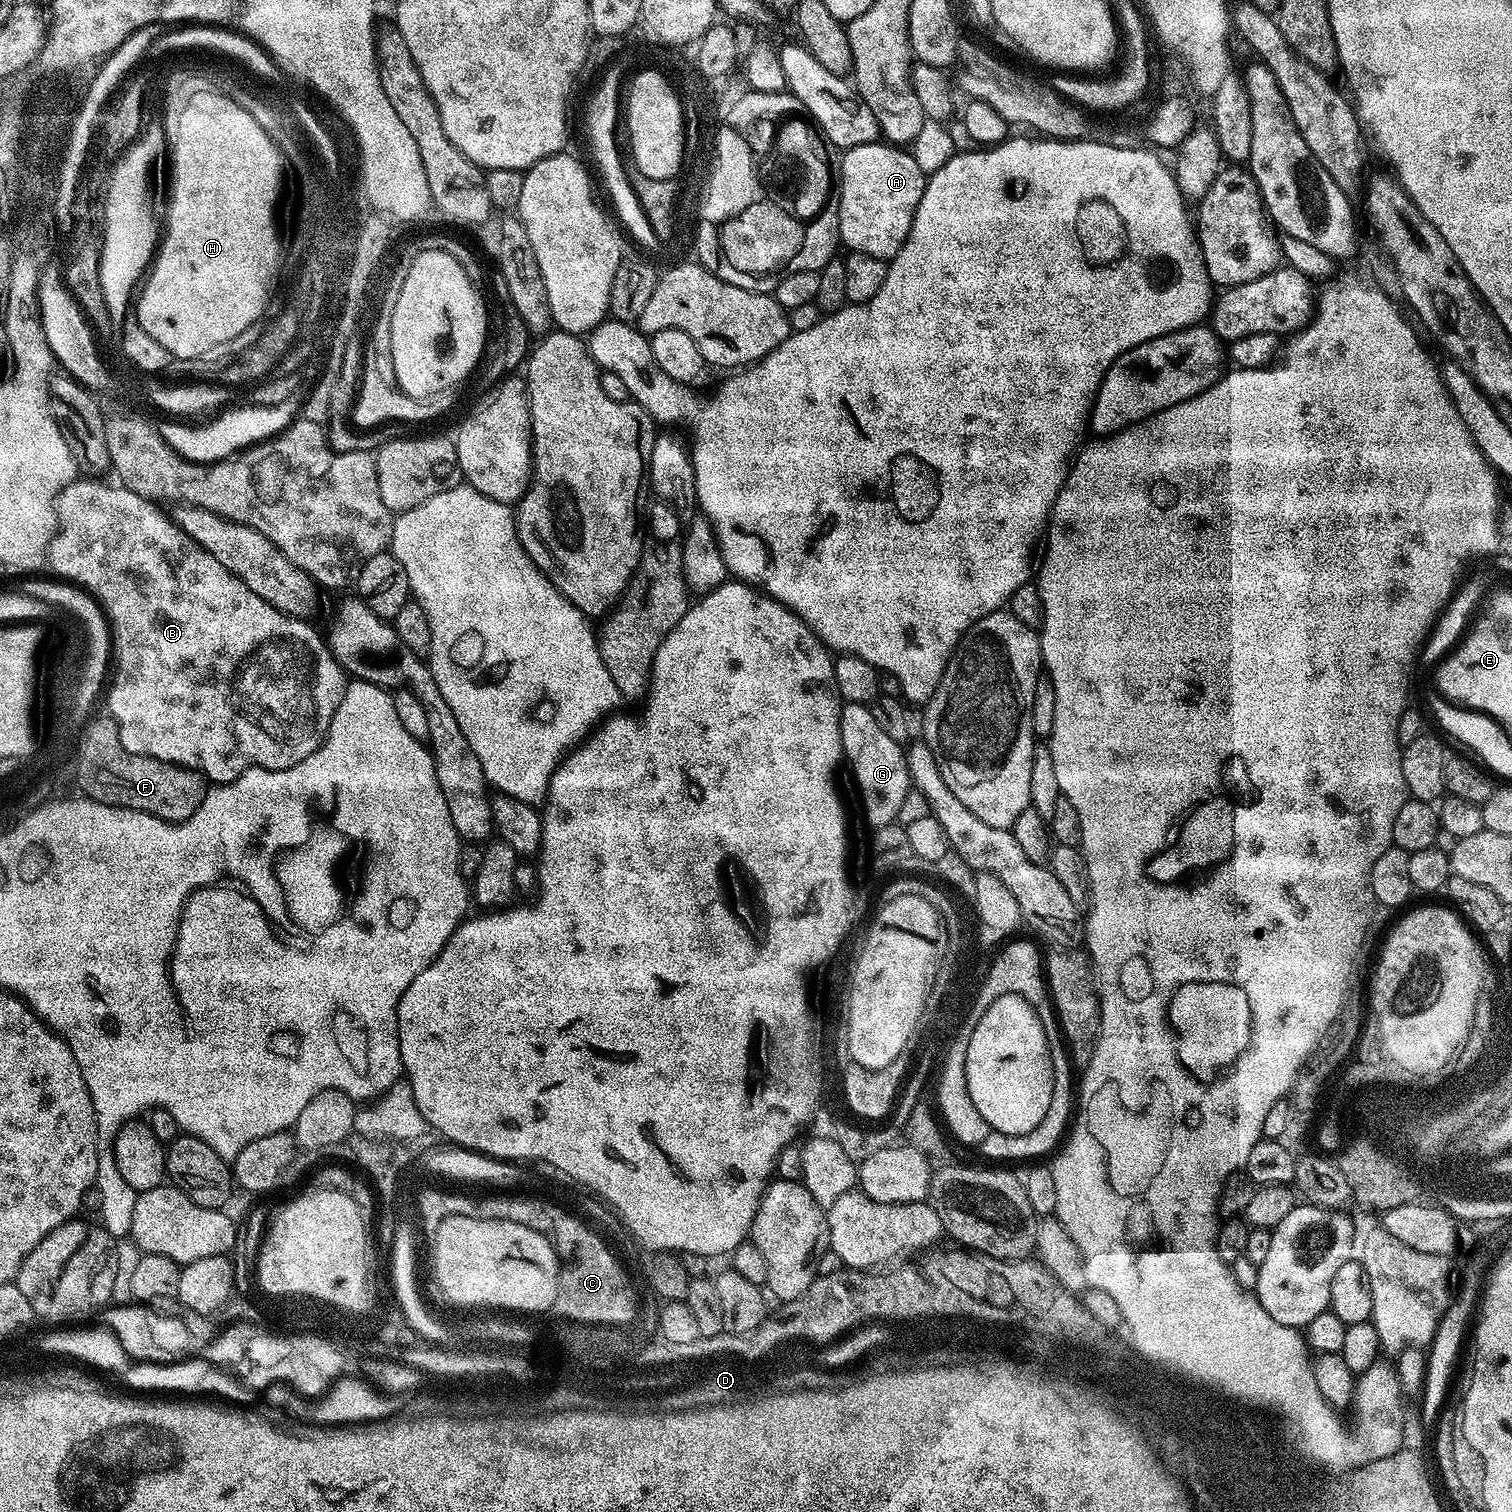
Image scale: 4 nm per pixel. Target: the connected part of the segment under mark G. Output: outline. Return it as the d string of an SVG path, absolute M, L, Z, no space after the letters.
M845 703L840 710L840 733L842 734L843 759L852 767L856 788L860 791L860 804L868 819L869 829L875 830L895 824L901 803L913 787L912 776L908 772L908 758L902 744L890 738L878 726L869 705Z

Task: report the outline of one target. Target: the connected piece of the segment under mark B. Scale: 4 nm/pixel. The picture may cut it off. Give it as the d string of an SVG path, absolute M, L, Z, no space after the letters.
M77 478L61 490L56 499L56 517L58 527L52 543L48 545L46 557L47 567L57 572L55 575L61 581L77 585L93 597L103 609L107 624L111 629L111 647L114 649L114 672L116 681L112 689L107 689L108 708L120 731L122 746L135 756L153 756L171 764L181 764L183 768L192 768L203 774L204 779L213 785L234 782L248 768L268 768L272 772L281 772L283 768L302 762L310 754L320 749L330 730L330 722L334 718L334 710L344 697L346 673L338 661L332 656L325 637L319 636L308 625L307 619L299 616L287 616L280 612L270 602L258 598L246 582L242 582L214 554L210 554L194 538L186 535L171 515L163 512L159 503L131 492L123 486L111 488L108 484L100 484L96 478Z

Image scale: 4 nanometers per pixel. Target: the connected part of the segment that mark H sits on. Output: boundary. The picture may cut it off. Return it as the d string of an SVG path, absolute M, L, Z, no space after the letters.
M223 91L216 96L195 95L195 99L187 106L182 106L182 114L174 114L166 121L166 127L168 127L168 144L172 147L172 166L170 162L172 201L168 204L168 228L166 224L162 239L158 244L158 251L150 265L150 271L139 289L138 299L134 304L134 315L142 326L142 330L146 330L146 334L150 334L154 342L166 346L166 350L170 350L173 358L177 361L193 360L196 362L206 350L223 349L224 344L230 343L235 336L242 335L263 314L264 307L268 304L272 283L275 282L276 275L282 272L282 258L276 253L276 232L268 232L268 200L279 201L281 199L280 183L284 180L286 160L275 141L268 136L268 132L257 124L254 118L250 118L246 110L238 106L238 102L232 100Z

